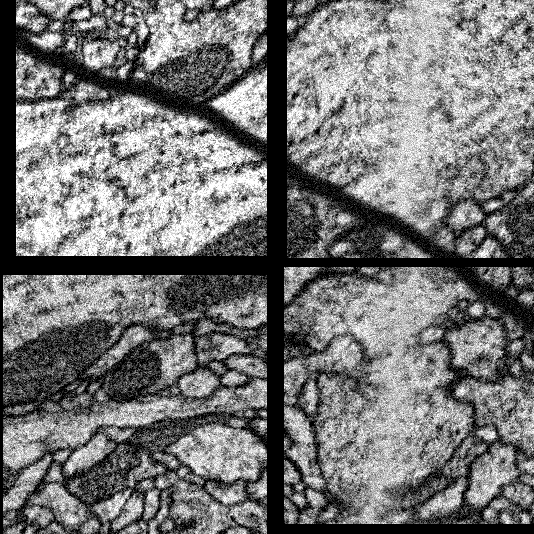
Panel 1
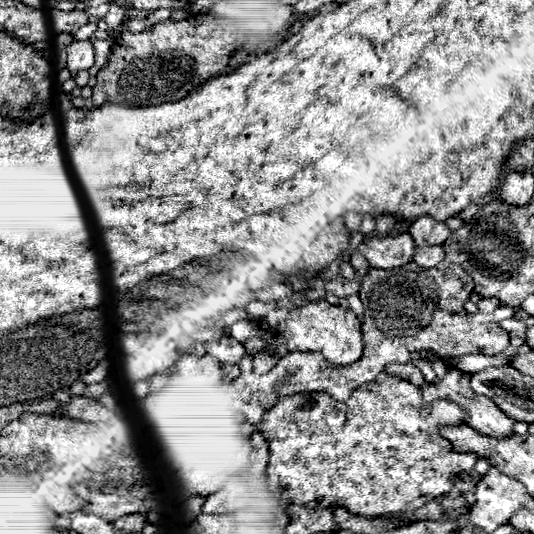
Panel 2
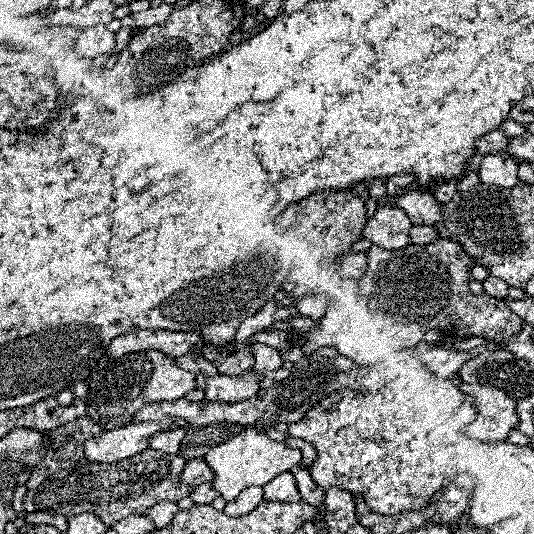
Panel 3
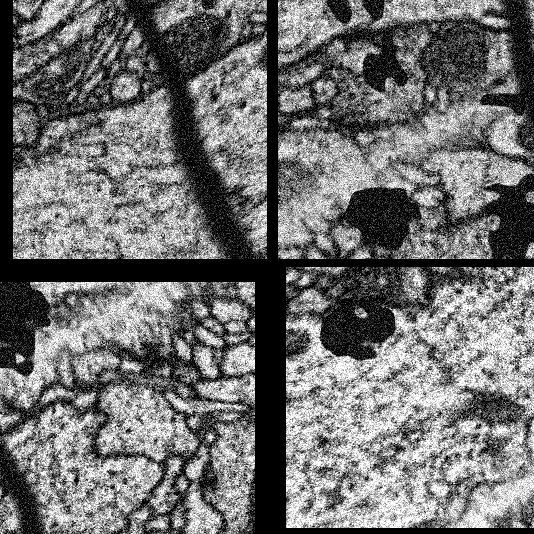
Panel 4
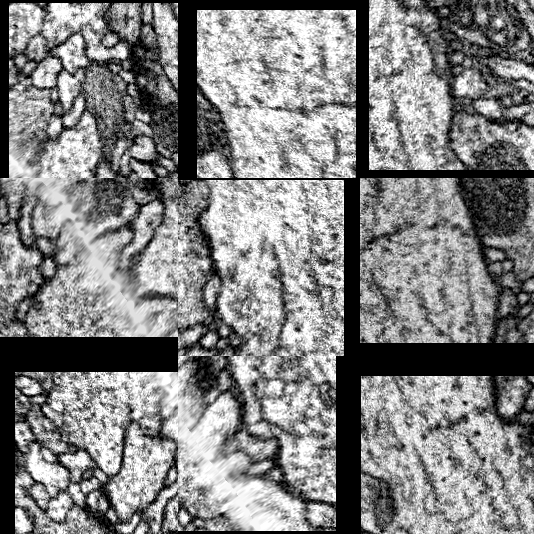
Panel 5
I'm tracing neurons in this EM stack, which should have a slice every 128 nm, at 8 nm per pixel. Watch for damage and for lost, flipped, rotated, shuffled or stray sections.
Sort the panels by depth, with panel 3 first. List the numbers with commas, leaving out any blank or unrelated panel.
3, 2, 1, 5, 4

